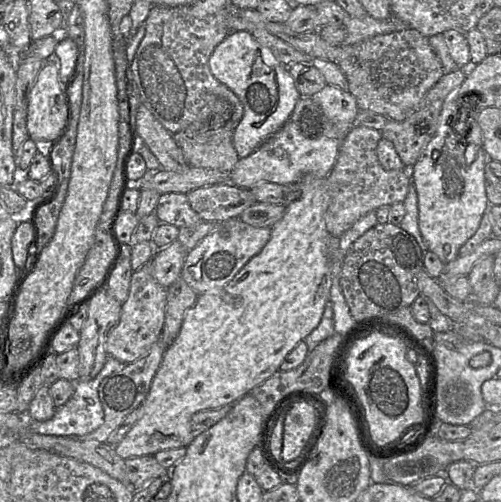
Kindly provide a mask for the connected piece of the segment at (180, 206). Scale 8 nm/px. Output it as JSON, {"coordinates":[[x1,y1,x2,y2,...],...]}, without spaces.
{"coordinates":[[168,192,161,194,154,214,160,223,166,222,178,228,197,225,205,221,192,209,185,193]]}

